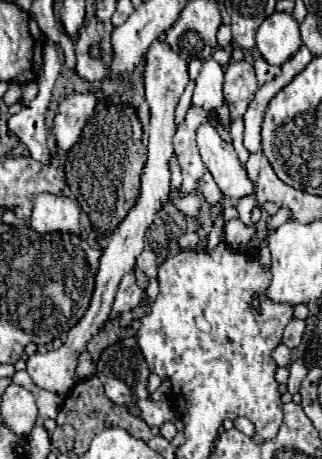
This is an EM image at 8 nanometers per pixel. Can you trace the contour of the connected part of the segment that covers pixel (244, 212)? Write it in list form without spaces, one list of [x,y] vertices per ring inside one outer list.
[[[247,195],[245,199],[239,199],[239,203],[237,203],[237,211],[239,211],[239,219],[247,225],[247,227],[251,227],[253,223],[251,223],[251,209],[255,207],[255,195]]]

